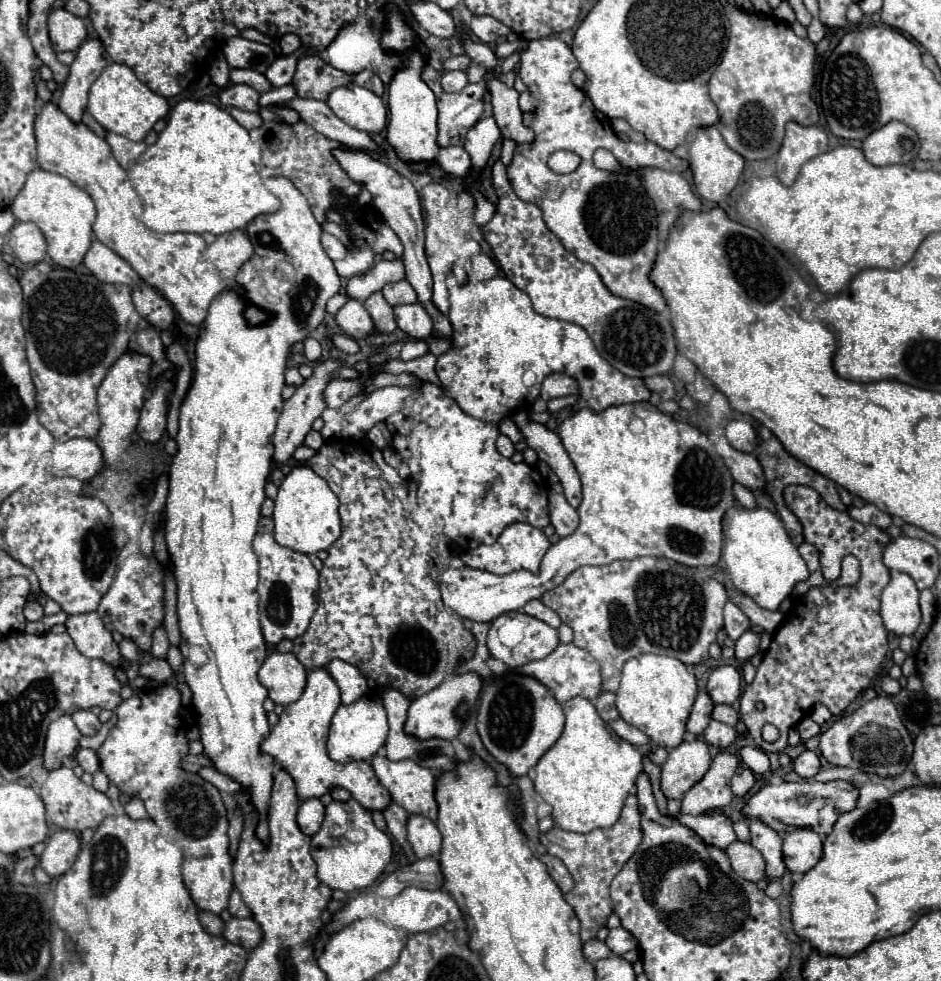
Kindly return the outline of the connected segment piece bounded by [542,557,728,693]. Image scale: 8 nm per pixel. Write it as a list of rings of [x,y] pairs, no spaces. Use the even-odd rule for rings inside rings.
[[[636,557],[632,561],[612,561],[602,567],[580,567],[562,585],[544,593],[542,603],[554,609],[562,623],[574,631],[574,645],[586,649],[602,671],[602,691],[616,693],[622,665],[642,653],[658,653],[680,659],[684,665],[698,665],[708,659],[708,647],[724,627],[722,607],[728,601],[726,589],[704,569],[692,569],[664,557]]]

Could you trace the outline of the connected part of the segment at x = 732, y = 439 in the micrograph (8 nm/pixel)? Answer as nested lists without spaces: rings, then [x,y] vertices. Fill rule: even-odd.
[[[730,421],[726,425],[726,439],[728,443],[744,453],[752,453],[756,449],[756,431],[748,421]]]

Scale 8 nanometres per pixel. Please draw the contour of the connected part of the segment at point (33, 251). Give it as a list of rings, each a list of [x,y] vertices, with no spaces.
[[[16,223],[10,229],[10,247],[20,263],[36,265],[46,257],[46,241],[34,223]]]

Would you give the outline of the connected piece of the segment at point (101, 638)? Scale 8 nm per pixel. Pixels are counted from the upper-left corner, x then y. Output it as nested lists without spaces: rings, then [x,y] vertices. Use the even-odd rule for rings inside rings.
[[[98,613],[70,615],[66,619],[66,631],[74,639],[76,649],[92,659],[102,659],[114,667],[122,663],[118,645],[114,643],[110,631],[100,621]]]

